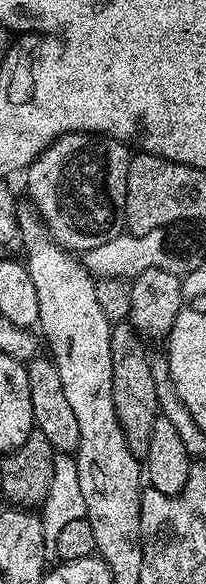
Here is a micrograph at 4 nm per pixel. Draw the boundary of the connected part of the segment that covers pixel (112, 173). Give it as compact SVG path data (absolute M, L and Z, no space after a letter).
M70 132L55 139L25 172L30 203L39 211L52 240L72 254L82 254L124 235L130 165L128 145L109 136Z

